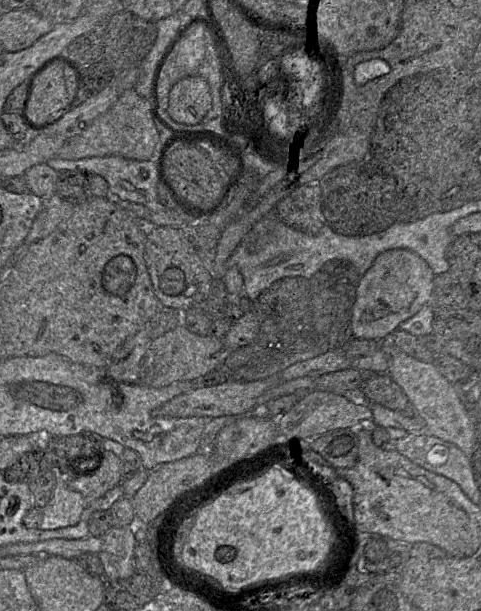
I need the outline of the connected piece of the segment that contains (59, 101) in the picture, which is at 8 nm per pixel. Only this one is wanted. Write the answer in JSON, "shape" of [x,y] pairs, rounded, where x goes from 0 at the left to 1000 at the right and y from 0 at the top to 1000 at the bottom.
{"shape":[[[112,103],[71,134],[52,173],[52,185],[69,201],[91,201],[129,178],[141,164],[133,108]]]}

